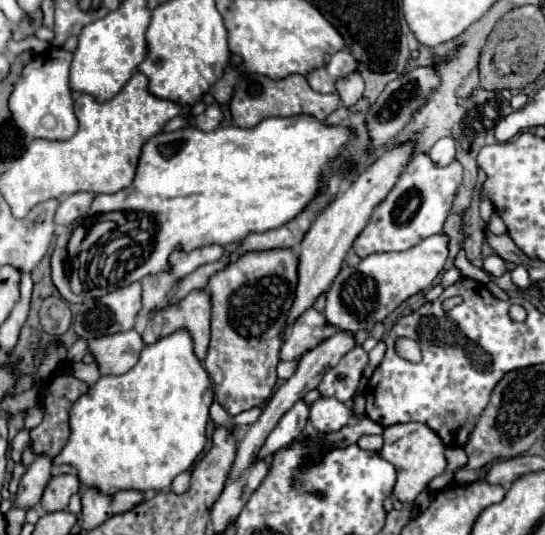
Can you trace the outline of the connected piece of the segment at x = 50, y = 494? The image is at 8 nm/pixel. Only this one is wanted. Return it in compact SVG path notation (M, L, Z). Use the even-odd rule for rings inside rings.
M60 474L60 476L52 476L46 490L44 490L44 496L42 496L42 502L40 506L46 510L46 512L58 512L58 510L66 510L68 508L68 502L70 502L70 496L74 492L80 490L80 482L74 474Z

